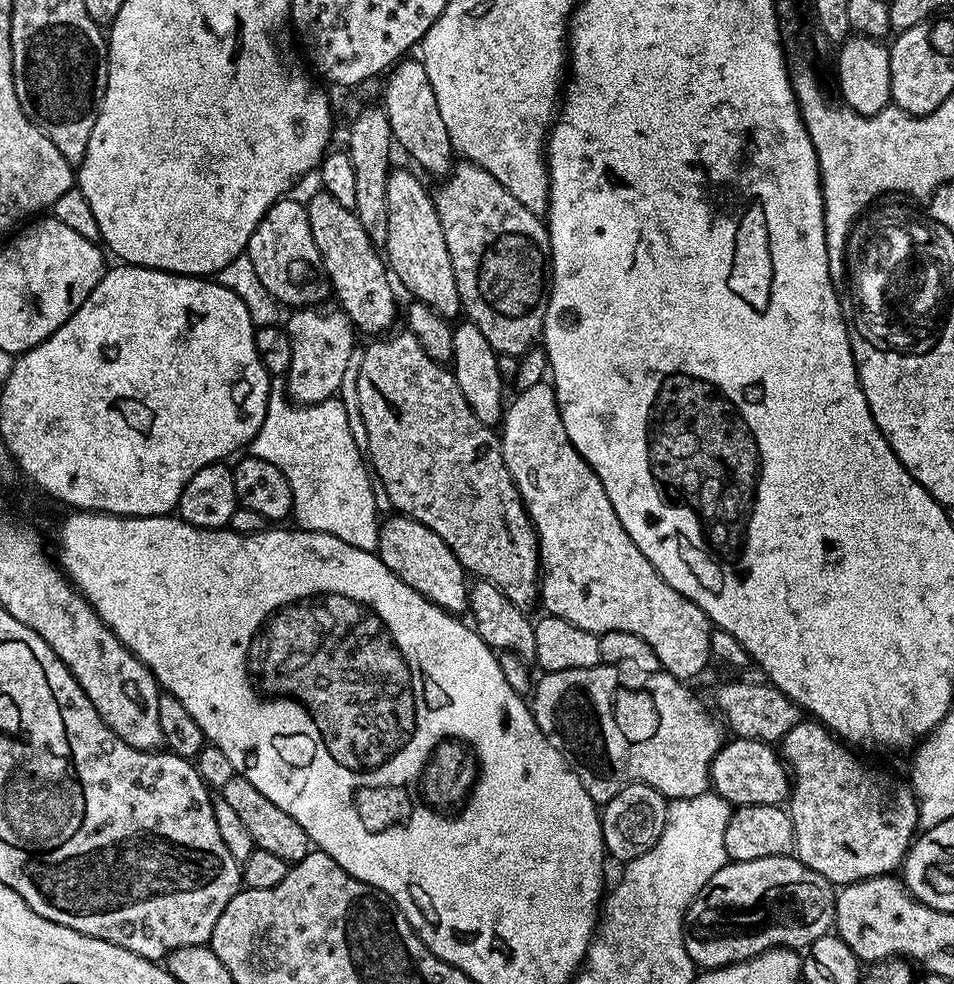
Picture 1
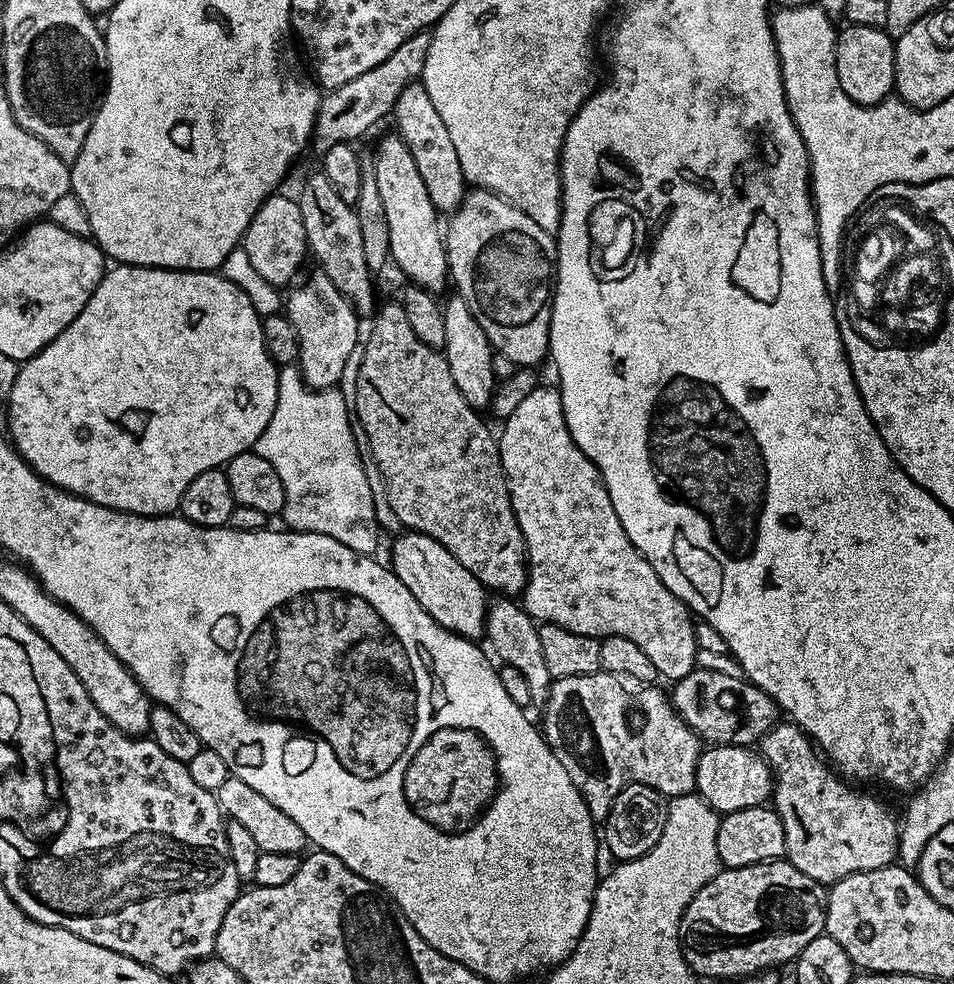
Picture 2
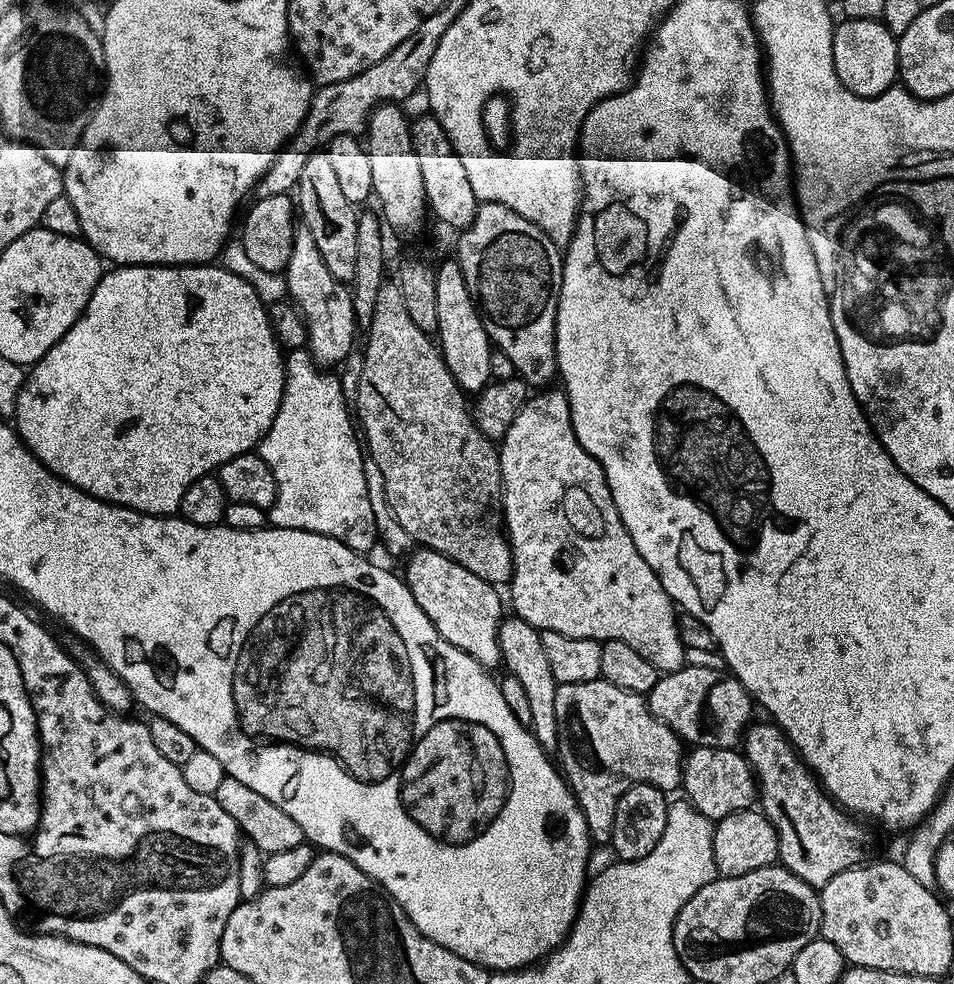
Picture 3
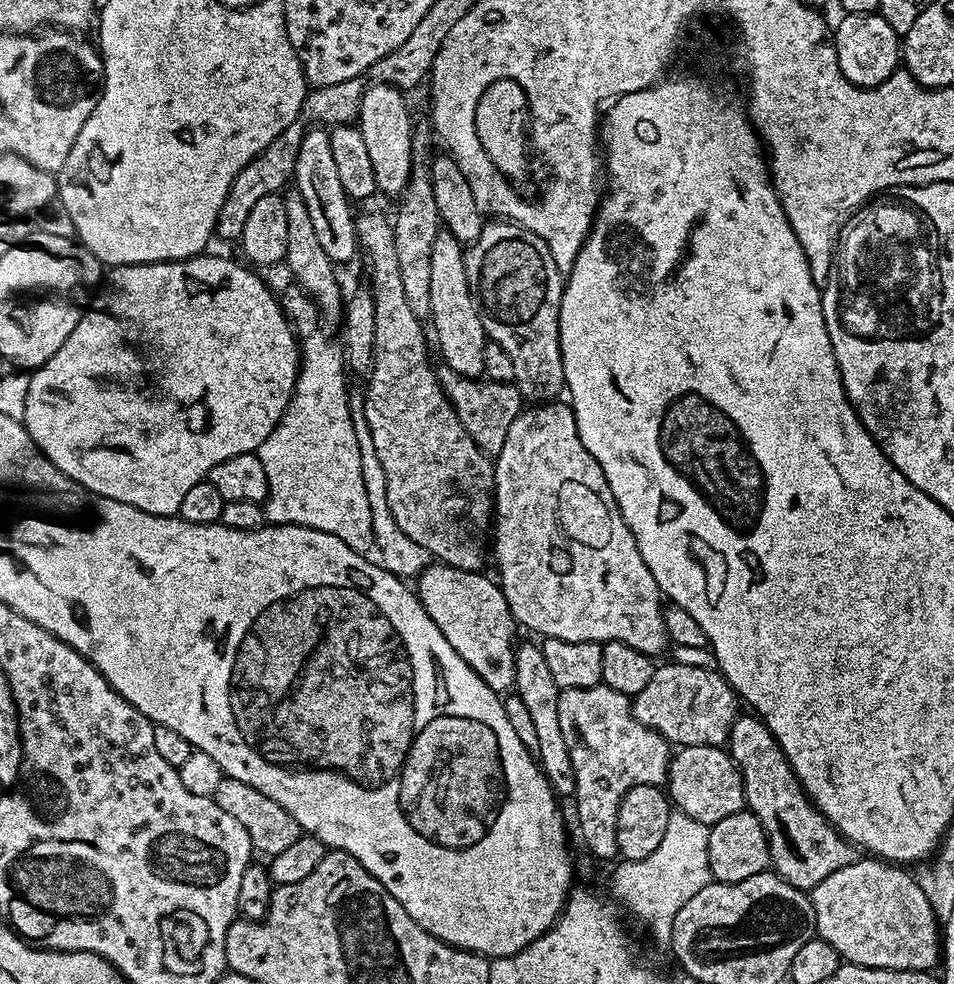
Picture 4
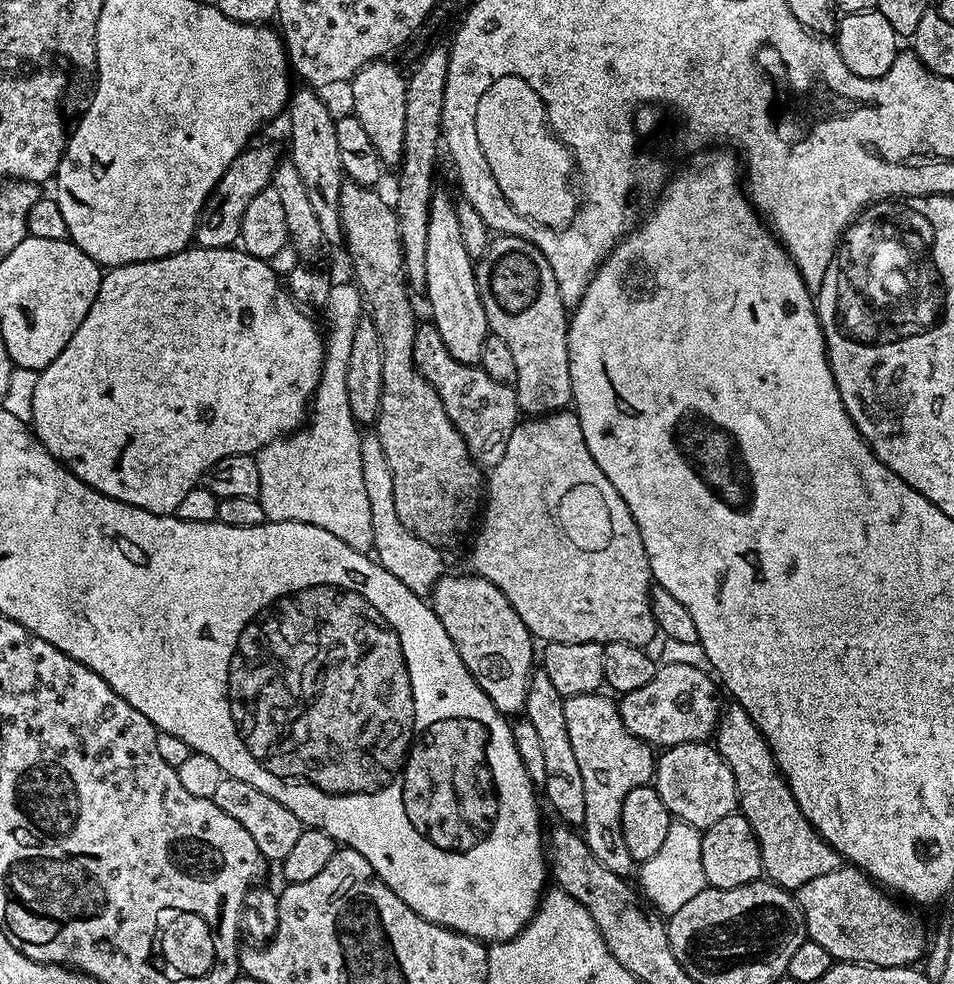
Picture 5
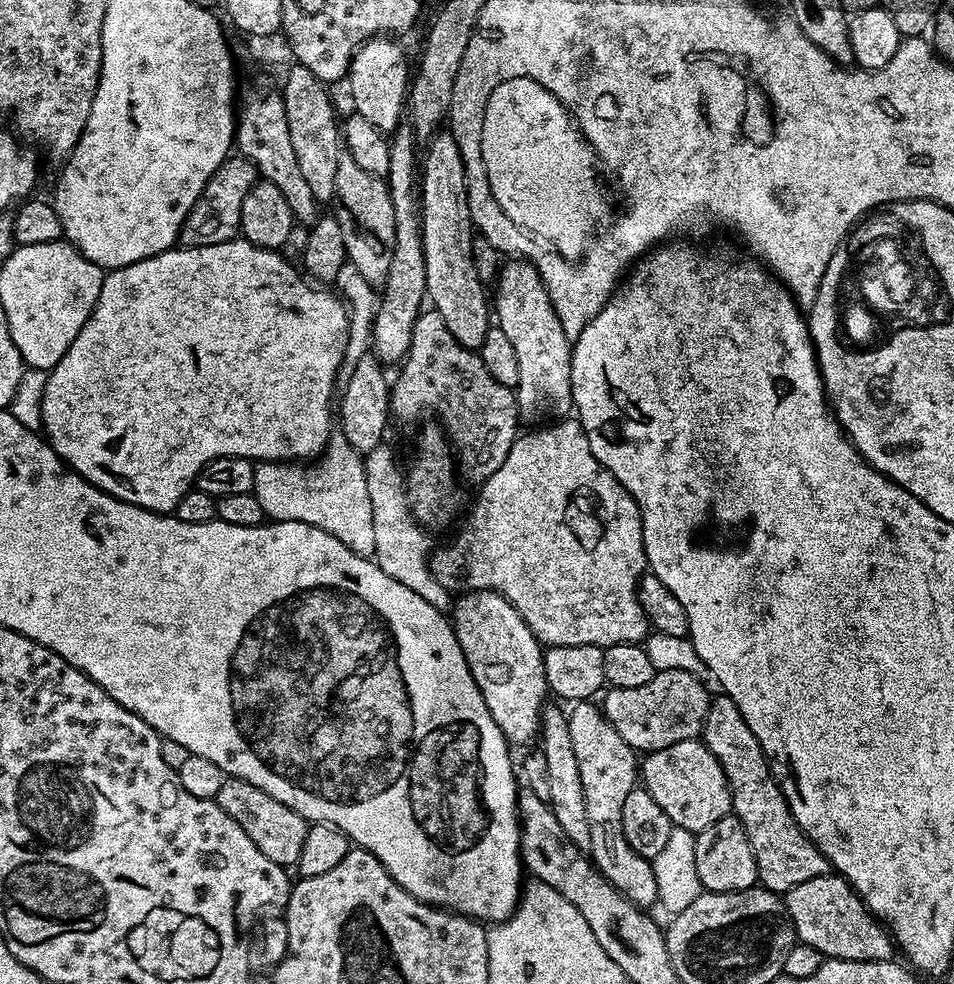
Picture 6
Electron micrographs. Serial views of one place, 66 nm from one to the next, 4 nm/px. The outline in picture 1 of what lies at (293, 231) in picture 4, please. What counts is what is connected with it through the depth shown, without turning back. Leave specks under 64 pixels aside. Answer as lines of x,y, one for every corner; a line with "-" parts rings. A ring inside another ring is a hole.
328,306
297,308
286,323
290,338
290,370
286,373
286,391
288,399
296,406
333,399
342,386
342,373
350,363
350,354
357,347
357,333
343,308
324,307

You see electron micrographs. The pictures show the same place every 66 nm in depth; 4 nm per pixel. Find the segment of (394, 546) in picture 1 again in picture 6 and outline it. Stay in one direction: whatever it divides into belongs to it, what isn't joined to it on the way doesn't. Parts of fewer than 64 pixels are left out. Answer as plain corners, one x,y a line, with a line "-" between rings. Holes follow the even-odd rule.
466,592
455,597
450,609
452,631
468,663
470,674
486,702
486,710
502,730
509,745
528,744
537,739
540,731
540,712
549,695
548,683
544,677
544,653
535,634
526,626
526,622
514,610
514,606
504,596
496,592

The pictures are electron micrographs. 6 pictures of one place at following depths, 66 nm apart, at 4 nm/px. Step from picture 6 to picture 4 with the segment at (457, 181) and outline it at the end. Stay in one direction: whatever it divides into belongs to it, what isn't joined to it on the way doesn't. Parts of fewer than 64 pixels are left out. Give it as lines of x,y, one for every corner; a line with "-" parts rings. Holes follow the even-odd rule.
441,230
434,238
434,251
430,254
430,328
436,331
436,344
440,347
443,367
463,376
484,376
484,327
476,299
472,297
470,282
466,278
465,245
454,234

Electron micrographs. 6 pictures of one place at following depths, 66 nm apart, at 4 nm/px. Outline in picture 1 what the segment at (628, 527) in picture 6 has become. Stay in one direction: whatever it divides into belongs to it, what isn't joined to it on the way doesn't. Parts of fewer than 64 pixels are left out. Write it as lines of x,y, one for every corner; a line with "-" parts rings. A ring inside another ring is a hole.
545,382
529,388
521,388
515,394
517,396
513,400
511,397
510,403
507,405
498,435
504,461
514,478
517,490
520,491
521,498
524,499
528,517
536,528
536,540
540,543
540,570
542,573
540,600
542,608
544,604
543,611
550,616
566,618
566,622
574,622
574,626
582,626
582,630
590,630
597,634
614,630
626,630
626,634
638,634
638,638
642,638
642,642
646,642
650,646
650,650
654,650
654,654
658,654
658,662
663,671
685,682
691,681
691,676
698,675
707,666
708,660
710,661
712,656
712,633
714,631
712,621
699,606
690,602
690,598
678,594
678,590
674,590
674,586
670,586
664,581
662,574
658,574
658,570
654,570
654,566
650,566
646,554
642,554
642,550
638,550
638,546
634,546
630,534
626,534
622,522
618,522
618,514
614,514
614,506
610,506
610,498
606,498
606,490
602,486
598,474
594,474
594,470
584,461
582,454
578,454
578,450
570,442
570,438
566,434
566,426
562,426
562,418
556,405
556,390
551,383

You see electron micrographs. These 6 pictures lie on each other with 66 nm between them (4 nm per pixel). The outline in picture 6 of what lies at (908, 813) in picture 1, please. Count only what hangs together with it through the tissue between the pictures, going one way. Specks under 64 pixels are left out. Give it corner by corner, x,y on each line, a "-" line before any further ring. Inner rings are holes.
717,694
709,699
702,739
710,754
718,758
728,779
732,791
732,812
742,822
750,838
759,883
774,893
783,894
794,886
802,886
802,882
810,882
810,878
829,875
828,859
798,826
768,768
768,759
762,746
758,746
758,738
750,734
750,726
746,726
738,706
728,696

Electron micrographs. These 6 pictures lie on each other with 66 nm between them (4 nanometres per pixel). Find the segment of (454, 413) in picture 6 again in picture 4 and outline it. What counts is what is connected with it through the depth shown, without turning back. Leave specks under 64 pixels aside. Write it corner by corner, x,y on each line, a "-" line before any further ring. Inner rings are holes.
443,366
436,368
436,376
470,438
474,438
487,456
495,458
506,442
506,433
510,431
514,418
518,418
522,410
522,397
515,383
503,384
487,378
463,376

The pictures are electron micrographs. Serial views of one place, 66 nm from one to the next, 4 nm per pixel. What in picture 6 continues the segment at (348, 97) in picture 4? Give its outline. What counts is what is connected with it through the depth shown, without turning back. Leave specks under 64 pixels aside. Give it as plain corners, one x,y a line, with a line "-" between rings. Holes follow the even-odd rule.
241,154
229,155
228,159
221,162
218,170
206,182
198,202
188,211
188,217
180,227
181,248
197,248
198,246
214,246
227,240
237,239
240,232
240,215
242,202
246,202
246,194
256,185
258,173
256,165

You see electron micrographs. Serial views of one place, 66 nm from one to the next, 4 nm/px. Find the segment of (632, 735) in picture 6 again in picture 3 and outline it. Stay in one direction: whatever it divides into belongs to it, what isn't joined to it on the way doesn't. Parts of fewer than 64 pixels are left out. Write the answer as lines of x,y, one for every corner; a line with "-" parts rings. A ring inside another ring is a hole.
688,664
676,672
665,672
647,692
646,699
648,709
666,726
670,726
670,730
674,730
685,745
697,748
736,748
741,743
745,728
753,719
752,696
731,672
719,668

